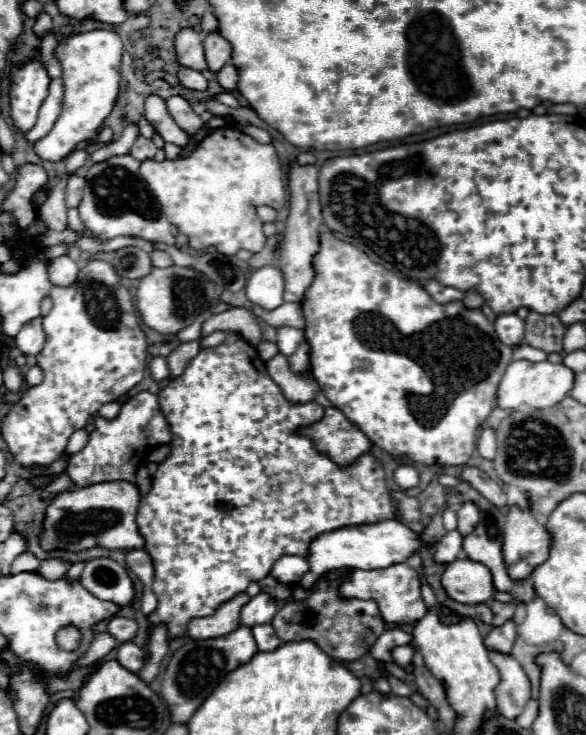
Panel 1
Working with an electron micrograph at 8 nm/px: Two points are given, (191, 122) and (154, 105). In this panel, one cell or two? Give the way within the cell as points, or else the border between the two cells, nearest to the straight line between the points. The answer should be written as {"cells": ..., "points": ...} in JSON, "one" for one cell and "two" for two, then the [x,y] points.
{"cells":"two","points":[[166,99],[167,110],[173,117],[173,120],[183,130],[186,130],[189,134],[194,134]]}

